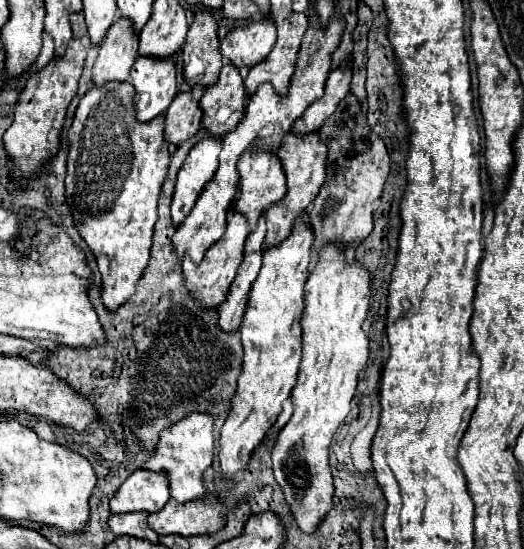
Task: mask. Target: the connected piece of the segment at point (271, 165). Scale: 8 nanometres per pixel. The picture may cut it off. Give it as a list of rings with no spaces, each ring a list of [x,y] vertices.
[[[246,152],[240,158],[238,174],[240,174],[240,180],[238,180],[240,196],[236,198],[236,202],[232,202],[232,208],[234,208],[234,212],[240,212],[242,216],[246,216],[246,220],[250,224],[250,232],[252,232],[256,228],[256,222],[262,216],[262,212],[268,206],[272,206],[284,198],[284,192],[286,192],[284,172],[280,170],[280,160],[276,154],[272,154],[272,152]]]

